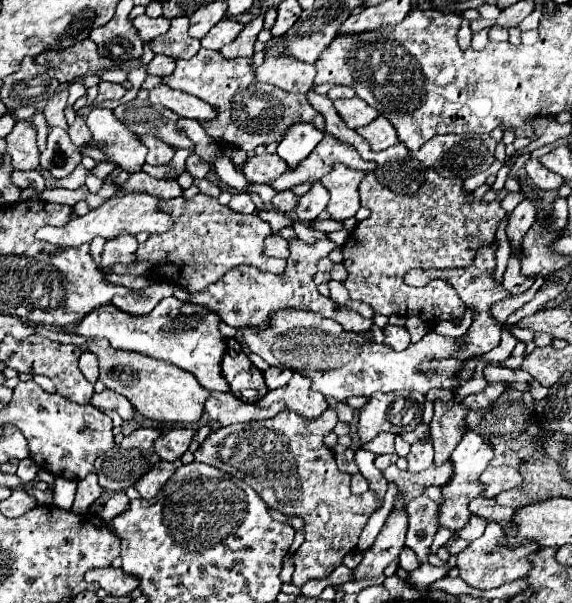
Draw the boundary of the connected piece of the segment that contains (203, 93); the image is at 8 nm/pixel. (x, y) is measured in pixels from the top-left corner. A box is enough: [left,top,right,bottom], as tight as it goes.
[163,49,325,151]

